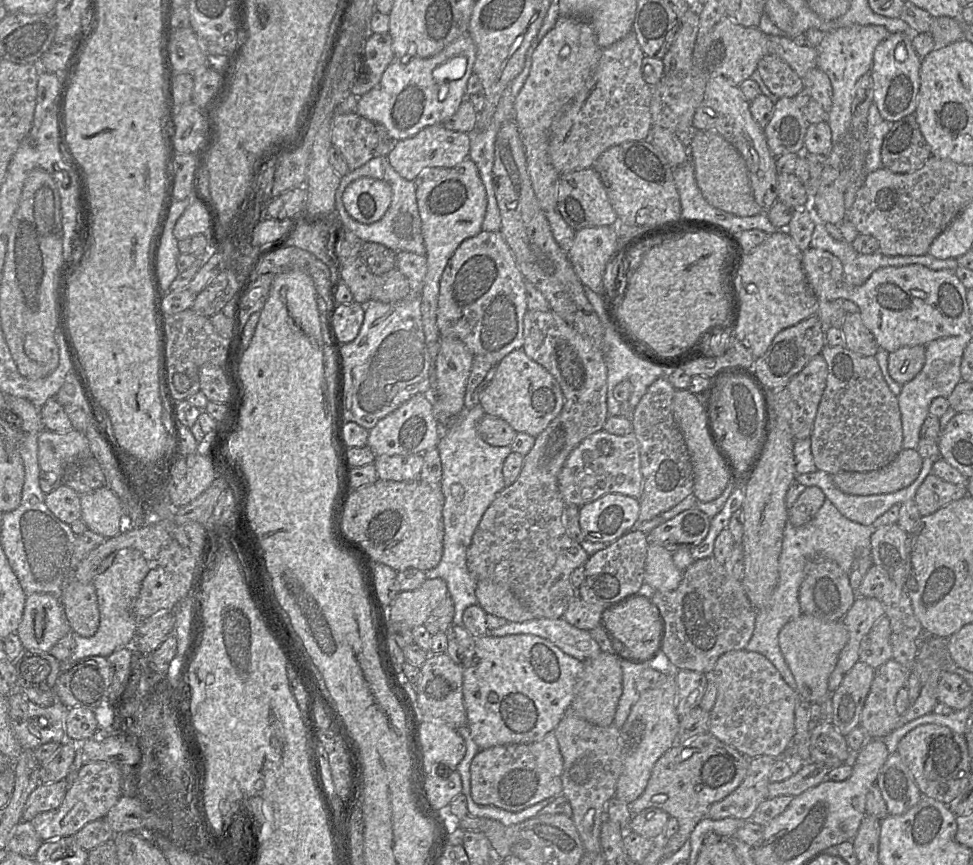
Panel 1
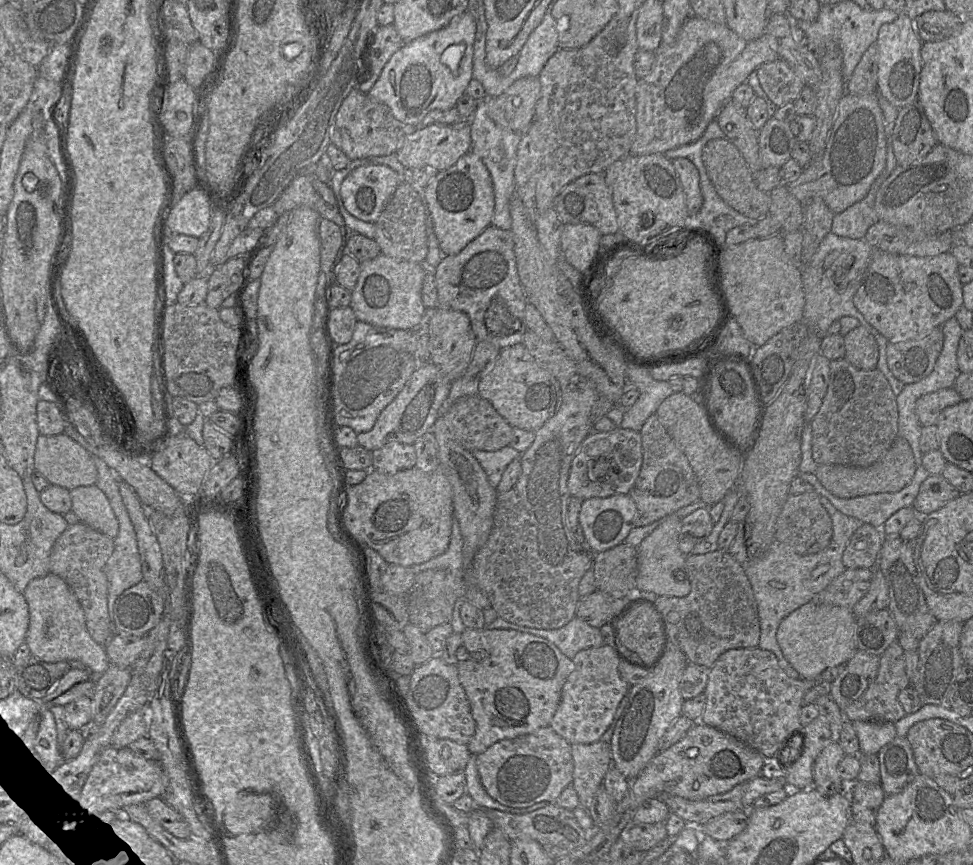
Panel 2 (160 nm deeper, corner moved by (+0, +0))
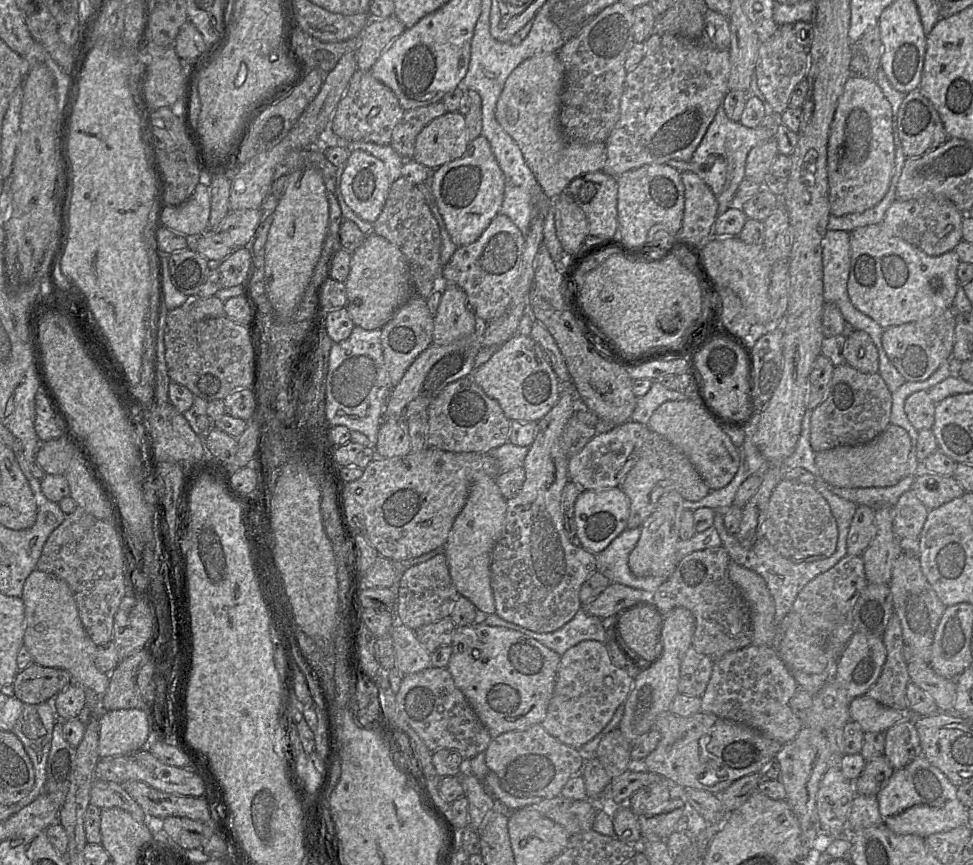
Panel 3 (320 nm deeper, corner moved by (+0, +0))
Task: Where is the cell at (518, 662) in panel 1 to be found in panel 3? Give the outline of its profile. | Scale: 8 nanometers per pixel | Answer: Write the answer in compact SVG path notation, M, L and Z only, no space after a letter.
M492 624L458 625L451 641L450 670L458 687L473 703L491 736L542 722L551 702L558 675L560 654L526 634Z

